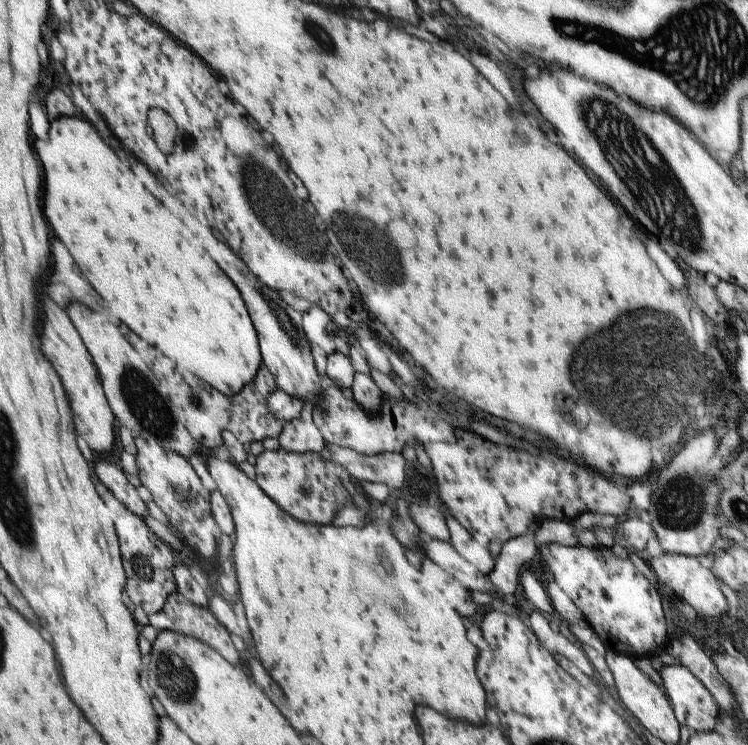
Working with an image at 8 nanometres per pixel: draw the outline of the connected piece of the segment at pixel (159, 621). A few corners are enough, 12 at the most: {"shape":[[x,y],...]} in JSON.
{"shape":[[179,591],[150,624],[192,635],[240,664],[230,630]]}

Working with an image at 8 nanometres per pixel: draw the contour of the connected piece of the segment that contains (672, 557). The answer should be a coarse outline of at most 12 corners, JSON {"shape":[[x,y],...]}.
{"shape":[[697,557],[647,559],[660,584],[697,614],[722,616],[727,600]]}

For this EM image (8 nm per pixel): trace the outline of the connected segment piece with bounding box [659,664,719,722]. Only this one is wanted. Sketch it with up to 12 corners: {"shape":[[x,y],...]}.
{"shape":[[680,664],[659,674],[676,708],[719,714],[719,706],[700,679]]}

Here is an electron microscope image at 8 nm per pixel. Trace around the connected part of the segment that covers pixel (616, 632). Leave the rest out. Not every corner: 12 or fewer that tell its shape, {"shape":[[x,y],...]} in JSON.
{"shape":[[608,547],[540,554],[605,648],[666,642],[660,594]]}

